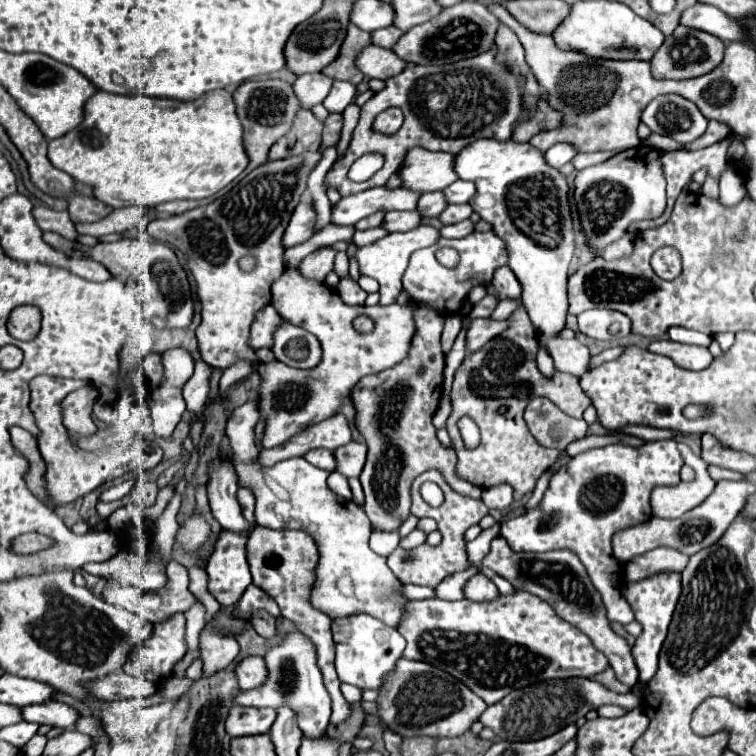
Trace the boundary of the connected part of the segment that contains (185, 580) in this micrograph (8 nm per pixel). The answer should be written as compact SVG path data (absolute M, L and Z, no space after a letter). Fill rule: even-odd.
M171 561L167 565L167 585L161 589L161 591L151 591L151 593L141 593L137 591L135 587L115 587L115 589L105 589L103 591L103 599L111 605L117 605L117 607L123 607L127 611L133 611L135 615L151 621L151 623L163 623L167 621L171 615L175 613L187 613L195 603L197 603L197 597L189 591L189 571L185 565L177 563L177 561Z

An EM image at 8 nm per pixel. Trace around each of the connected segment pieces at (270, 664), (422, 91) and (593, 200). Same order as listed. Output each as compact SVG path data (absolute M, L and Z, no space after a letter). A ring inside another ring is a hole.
M301 631L289 633L277 647L273 647L267 655L267 669L269 669L269 679L259 691L243 691L239 693L239 699L235 699L237 705L247 705L247 707L273 707L277 709L277 697L279 705L287 703L289 707L295 707L299 727L303 731L303 737L309 739L319 739L327 733L329 717L331 717L331 699L327 695L327 689L323 687L323 677L317 667L317 651L311 639L307 639Z
M495 45L481 55L441 67L409 63L409 67L403 73L387 79L385 83L385 89L375 93L361 107L361 117L353 131L347 151L341 159L333 163L333 167L325 175L325 185L335 187L341 193L341 197L385 185L389 177L401 169L407 151L415 145L421 145L429 151L449 151L457 155L463 147L483 137L507 141L511 139L513 129L523 113L521 91L525 85L525 77L521 77L519 71L497 61ZM389 107L399 107L403 111L403 127L395 135L375 135L371 131L371 123L381 111ZM365 153L381 153L385 157L385 165L371 179L355 183L347 177L347 173L353 161Z
M627 149L609 161L587 167L577 173L575 179L575 201L577 211L587 233L589 245L597 249L597 255L603 255L603 249L621 239L627 233L627 227L639 219L653 219L665 211L665 179L659 169L661 151L653 149Z

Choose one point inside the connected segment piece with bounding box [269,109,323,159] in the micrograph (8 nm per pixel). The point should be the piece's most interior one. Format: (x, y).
(305, 135)

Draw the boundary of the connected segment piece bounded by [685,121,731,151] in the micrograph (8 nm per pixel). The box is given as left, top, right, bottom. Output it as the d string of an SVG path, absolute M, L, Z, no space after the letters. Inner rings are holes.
M709 121L709 127L707 127L705 135L703 135L699 141L695 141L695 143L685 145L685 149L687 149L687 151L693 151L693 149L709 147L709 145L713 145L713 143L725 139L729 133L731 133L731 131L729 131L727 125L723 125L723 123L715 123L715 121Z

